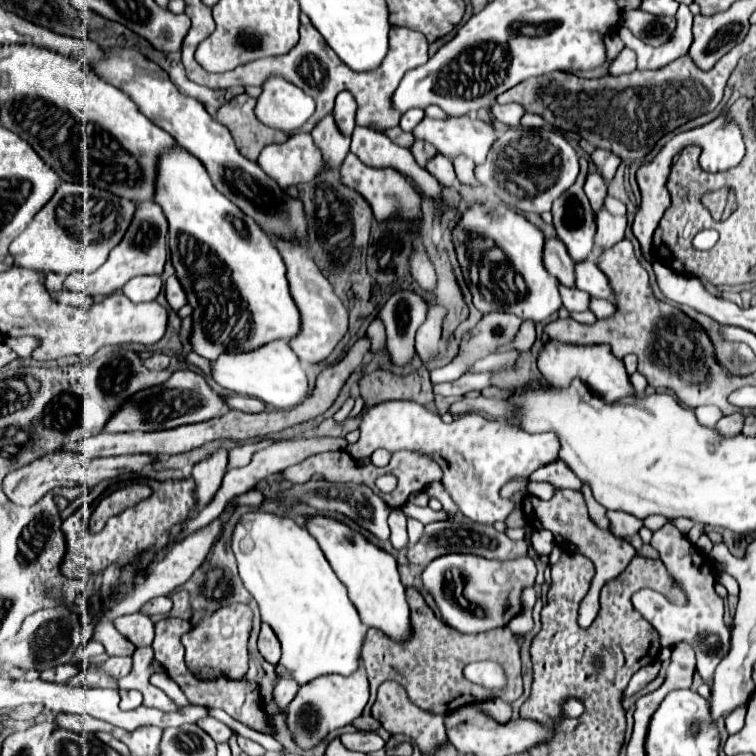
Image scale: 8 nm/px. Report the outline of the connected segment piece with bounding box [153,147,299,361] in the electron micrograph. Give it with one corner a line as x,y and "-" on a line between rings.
183,147
165,149
159,155
159,167
155,177
153,201
163,209
169,223
169,249
171,261
177,271
189,305
193,307
193,351
201,357
215,361
221,353
251,351
267,341
291,339
299,331
299,311
289,295
285,277
285,265
275,249
275,243
267,233
247,217
237,205
233,205
223,193
219,193
203,169
203,163

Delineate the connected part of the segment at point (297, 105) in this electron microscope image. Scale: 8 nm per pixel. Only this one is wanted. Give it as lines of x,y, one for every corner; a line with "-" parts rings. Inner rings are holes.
269,75
261,89
263,91
255,105
255,117
267,127
291,133
315,111
315,101
281,75

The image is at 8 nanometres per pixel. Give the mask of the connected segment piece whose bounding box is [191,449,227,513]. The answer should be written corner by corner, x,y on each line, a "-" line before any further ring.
219,449
213,457
197,463
193,467
193,481
195,481
195,513
201,511
221,487
223,475
227,473
227,451

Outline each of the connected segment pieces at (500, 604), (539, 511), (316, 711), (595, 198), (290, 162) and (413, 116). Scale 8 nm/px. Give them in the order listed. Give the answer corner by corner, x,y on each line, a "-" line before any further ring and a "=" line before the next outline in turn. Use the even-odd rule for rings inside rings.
449,553
437,557
423,571
423,583
441,609
443,621
461,633
483,633
505,627
513,617
523,611
523,589
533,587
537,575
531,557
519,559
485,559
463,553
=
559,489
555,491
555,495
549,499
549,501
541,501
537,497
525,497
523,499
523,511
527,515
527,519
531,521
531,527
541,531
541,529
547,529
553,533
553,539
555,539
555,545
561,549
561,551
569,551
569,545
575,547
581,555
585,555
587,559
593,561
595,567
595,575
591,581
589,593
585,595
585,599
581,601
581,607
579,607
579,617
577,617
577,623
579,627
587,629
593,619
597,617
599,613
599,591
601,587
615,579
619,573
623,573
623,569
627,567
627,563
633,559
635,555
635,549
631,547
631,543
627,543
625,539
619,539
615,537
611,531
603,531
599,529
589,513
587,513
587,507
585,507
585,499
581,493
575,493
571,489
=
357,669
355,673
343,677
337,673
317,677
303,685
297,693
297,697
287,707
287,725
293,733
293,739
303,747
311,749
315,747
329,731
335,731
339,727
349,725
355,717
361,715
369,701
369,681
365,675
365,669
=
591,173
585,181
585,193
591,201
591,209
597,213
603,207
603,199
607,195
607,183
599,173
=
295,135
285,143
267,145
257,163
281,189
309,183
321,169
319,149
315,149
311,135
=
409,109
407,113
403,113
399,127
401,127
403,131
411,131
423,117
425,117
425,111
423,111
423,109

